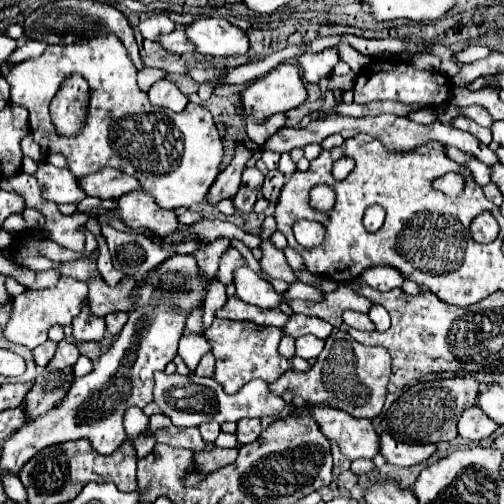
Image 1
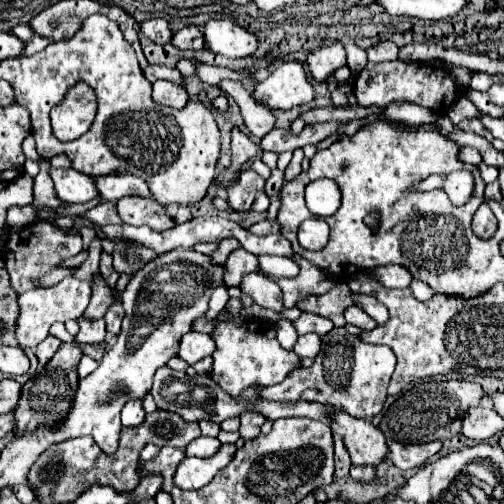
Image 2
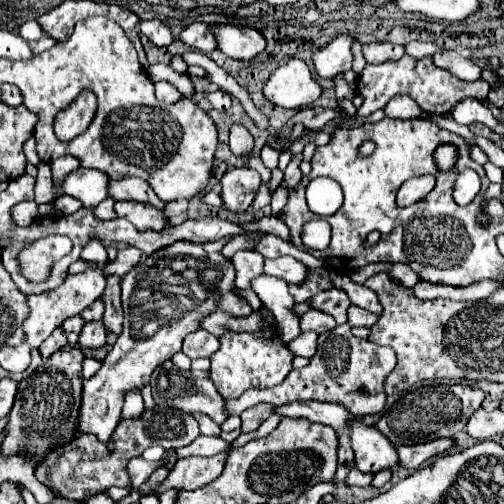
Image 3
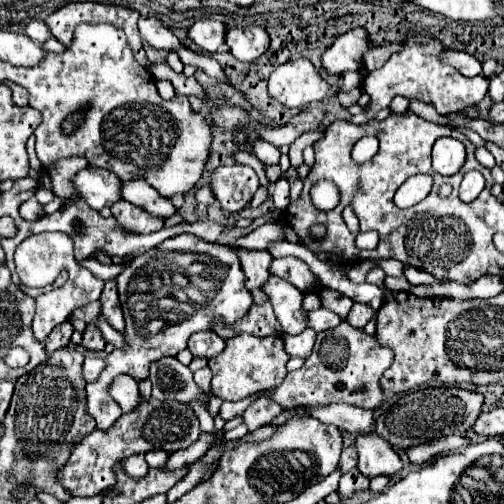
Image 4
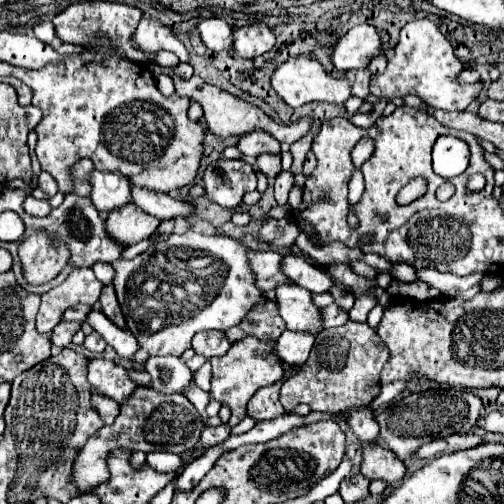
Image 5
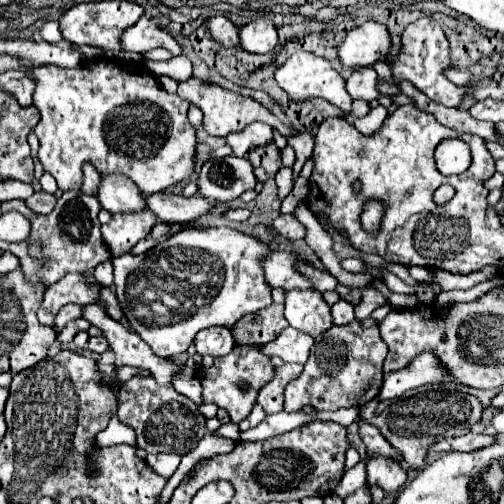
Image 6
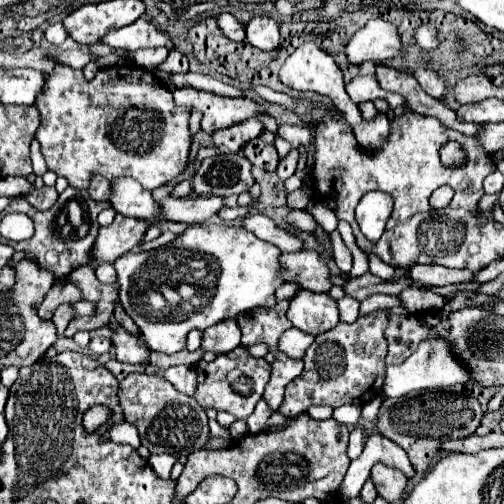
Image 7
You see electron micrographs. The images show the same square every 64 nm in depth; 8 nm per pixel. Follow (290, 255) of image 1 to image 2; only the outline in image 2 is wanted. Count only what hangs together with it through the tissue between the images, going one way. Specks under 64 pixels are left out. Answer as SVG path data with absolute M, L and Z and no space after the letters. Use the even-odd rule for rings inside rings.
M292 254L292 260L298 264L300 268L299 275L296 278L293 279L286 279L286 278L274 278L273 276L266 275L270 279L274 280L283 292L283 304L286 309L292 308L296 306L296 302L298 300L303 300L304 298L307 298L311 295L322 295L326 293L328 290L330 290L335 284L336 279L332 278L328 272L324 272L323 270L320 270L312 265L308 260L303 258L302 256L298 256L298 254Z

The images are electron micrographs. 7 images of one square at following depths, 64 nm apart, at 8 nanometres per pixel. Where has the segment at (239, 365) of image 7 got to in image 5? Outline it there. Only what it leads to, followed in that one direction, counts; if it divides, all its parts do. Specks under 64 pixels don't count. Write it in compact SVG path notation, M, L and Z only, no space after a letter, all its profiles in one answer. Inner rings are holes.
M242 338L230 346L230 350L220 356L212 358L212 390L210 398L228 404L232 408L232 416L228 420L228 426L236 426L238 422L244 420L246 416L246 404L254 396L256 390L276 384L284 376L282 368L282 358L274 352L274 340L272 342L262 342L256 338Z

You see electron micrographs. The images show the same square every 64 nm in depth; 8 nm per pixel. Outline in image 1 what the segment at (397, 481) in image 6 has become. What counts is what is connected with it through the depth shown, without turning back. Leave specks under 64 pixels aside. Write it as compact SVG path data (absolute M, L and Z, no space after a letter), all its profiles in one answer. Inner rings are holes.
M308 404L308 412L304 414L316 420L324 436L330 442L336 442L340 452L348 460L356 458L372 460L372 456L378 454L380 436L370 420L352 418L342 410L330 408L328 404Z

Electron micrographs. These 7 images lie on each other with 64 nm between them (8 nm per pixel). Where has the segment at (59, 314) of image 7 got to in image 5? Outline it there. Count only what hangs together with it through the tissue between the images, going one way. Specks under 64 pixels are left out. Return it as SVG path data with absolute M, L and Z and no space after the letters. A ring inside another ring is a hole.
M74 306L70 310L64 312L64 320L76 320L76 322L84 322L88 312L92 312L92 306Z

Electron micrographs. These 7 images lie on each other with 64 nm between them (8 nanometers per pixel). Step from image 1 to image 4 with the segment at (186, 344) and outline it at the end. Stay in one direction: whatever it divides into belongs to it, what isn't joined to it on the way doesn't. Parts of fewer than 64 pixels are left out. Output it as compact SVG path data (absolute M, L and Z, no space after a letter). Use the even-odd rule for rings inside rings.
M212 330L196 332L188 338L188 350L192 352L192 356L212 358L212 356L220 354L224 346L226 346L226 342L218 334L214 334Z

